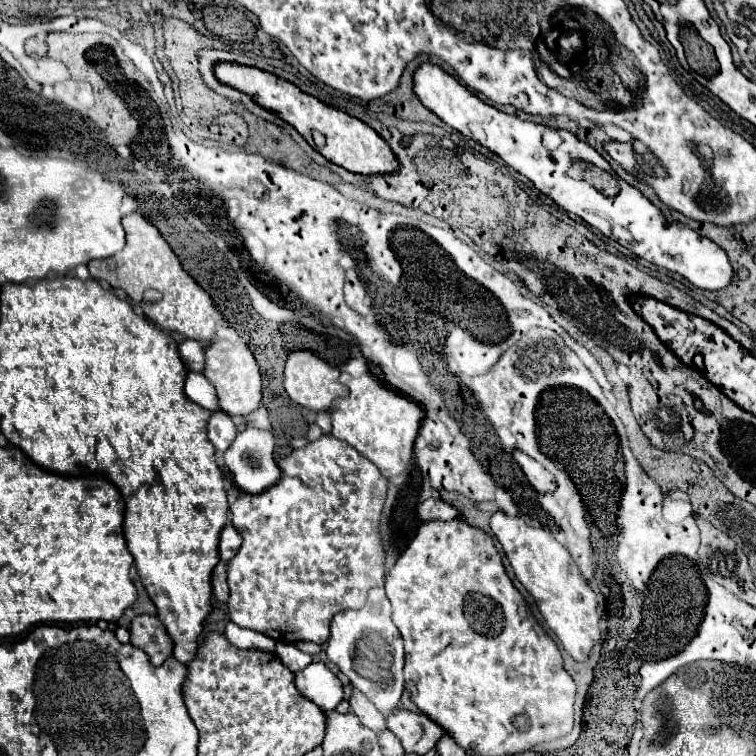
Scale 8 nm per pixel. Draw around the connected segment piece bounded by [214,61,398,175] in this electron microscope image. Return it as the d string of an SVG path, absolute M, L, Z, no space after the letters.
M216 63L214 65L214 75L218 77L220 83L234 87L246 95L256 97L256 101L268 109L270 113L274 113L276 117L284 119L288 125L292 125L312 147L312 129L320 131L326 137L326 145L324 147L314 147L316 151L320 151L328 161L354 171L354 173L362 173L362 175L374 175L374 173L392 173L394 169L398 169L398 161L394 157L394 153L390 151L390 147L386 145L386 141L374 131L370 129L366 123L362 123L360 119L338 111L334 107L328 107L326 103L318 101L316 97L300 91L296 85L292 85L286 79L276 77L274 73L262 71L258 67L250 67L250 65L240 65L240 63Z

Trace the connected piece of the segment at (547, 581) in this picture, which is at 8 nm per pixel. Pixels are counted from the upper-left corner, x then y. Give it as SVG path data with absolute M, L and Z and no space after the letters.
M494 513L490 517L490 529L500 541L516 579L532 593L538 603L542 617L546 619L548 627L556 633L562 641L564 649L576 659L584 661L600 637L598 631L598 613L596 601L588 579L582 575L580 567L574 563L566 547L562 547L552 533L544 531L542 527L528 525L522 517L508 517L504 513Z

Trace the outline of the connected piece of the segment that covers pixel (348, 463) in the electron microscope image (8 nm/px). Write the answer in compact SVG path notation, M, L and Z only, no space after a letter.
M322 435L320 439L310 441L304 449L294 449L290 455L286 455L284 459L278 461L278 467L280 467L282 475L280 475L280 481L276 485L272 485L270 489L266 489L258 495L242 493L236 499L236 503L230 507L232 525L236 527L236 531L244 539L236 557L228 563L228 585L230 585L228 611L230 611L230 619L236 625L246 627L246 629L254 629L254 631L258 631L274 641L282 641L282 643L312 641L312 643L324 645L330 639L330 623L332 623L334 615L340 611L346 611L346 609L360 609L366 603L368 591L372 587L384 585L384 559L386 559L384 555L386 555L386 551L384 551L382 537L380 537L380 517L382 517L388 481L378 473L378 469L372 465L372 461L362 457L358 451L350 449L346 443L338 441L334 435Z

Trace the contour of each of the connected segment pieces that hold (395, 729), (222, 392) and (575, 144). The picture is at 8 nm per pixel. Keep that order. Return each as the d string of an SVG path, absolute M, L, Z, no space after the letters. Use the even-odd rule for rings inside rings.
M396 709L386 719L386 723L388 723L388 729L402 741L402 747L406 749L406 753L424 755L436 745L438 737L444 735L442 727L430 721L424 713Z
M216 341L204 351L204 357L206 357L204 375L214 385L218 405L226 415L246 417L246 415L250 415L252 411L256 411L260 407L260 401L262 401L260 371L258 371L258 363L256 363L252 351L246 345Z
M424 63L414 73L414 93L420 97L422 105L426 105L430 111L434 111L446 125L460 131L462 135L478 141L480 145L488 147L492 153L496 153L504 163L508 163L512 169L520 171L524 177L528 177L544 195L548 195L558 207L568 211L570 215L580 217L590 227L598 229L606 237L614 237L618 243L626 245L632 253L638 257L650 261L656 267L664 267L668 271L680 273L684 279L688 279L692 285L708 291L724 289L732 283L732 263L724 249L720 249L714 241L708 237L698 235L690 227L682 223L668 223L662 211L652 205L636 187L628 185L624 179L620 181L620 195L610 199L604 197L600 191L594 189L594 185L586 179L572 179L568 175L568 169L576 161L584 161L586 165L600 167L608 173L614 173L610 163L590 145L578 141L568 131L556 131L560 137L560 145L552 147L552 143L544 141L544 125L536 125L532 121L522 121L516 115L508 115L498 111L496 107L484 103L474 93L470 93L464 85L460 85L452 75L442 71L438 65ZM626 237L632 237L636 243L632 245L626 241Z

